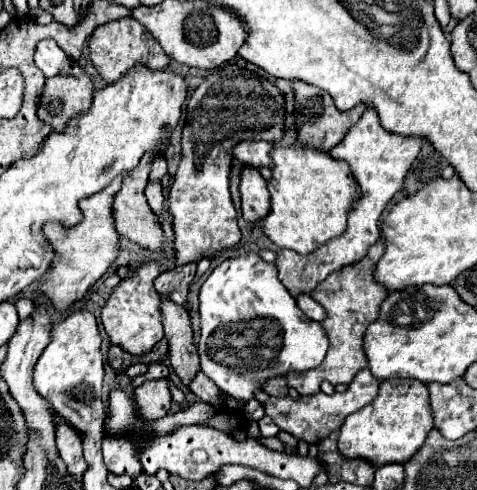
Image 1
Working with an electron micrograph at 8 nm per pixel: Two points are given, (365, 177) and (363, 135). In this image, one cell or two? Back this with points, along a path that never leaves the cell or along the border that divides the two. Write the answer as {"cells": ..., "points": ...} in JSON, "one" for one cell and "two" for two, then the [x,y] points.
{"cells":"one","points":[[362,156]]}

